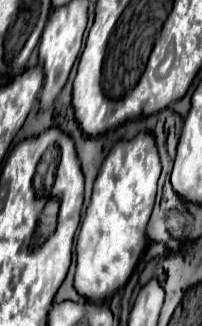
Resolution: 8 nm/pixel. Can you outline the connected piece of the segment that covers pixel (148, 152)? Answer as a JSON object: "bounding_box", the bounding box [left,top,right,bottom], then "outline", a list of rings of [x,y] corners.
{"bounding_box":[76,133,160,301],"outline":[[[138,133],[132,141],[118,141],[108,153],[96,183],[86,217],[78,231],[76,291],[88,301],[106,301],[130,279],[144,247],[146,225],[154,207],[160,177],[160,159],[154,137]]]}

